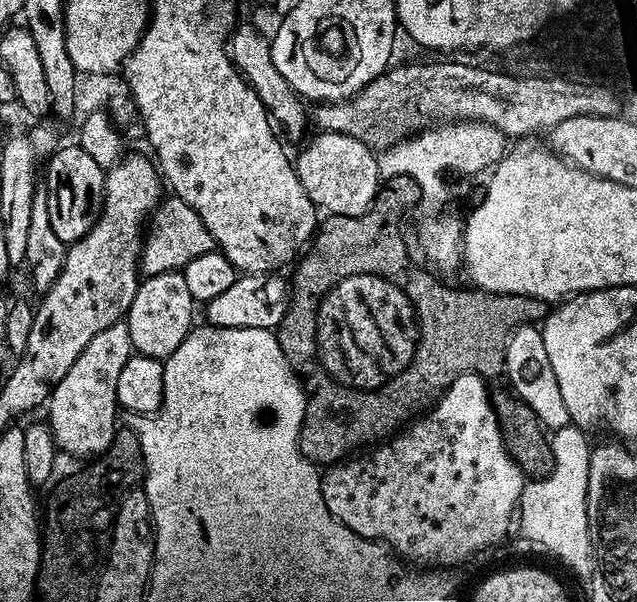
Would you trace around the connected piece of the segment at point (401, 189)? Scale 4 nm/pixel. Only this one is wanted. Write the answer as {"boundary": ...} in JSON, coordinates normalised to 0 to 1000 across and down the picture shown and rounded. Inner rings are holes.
{"boundary":[[[626,292],[603,297],[578,352],[565,359],[515,357],[513,367],[499,374],[485,417],[468,434],[463,467],[455,467],[451,520],[438,537],[435,556],[441,581],[469,626],[482,659],[482,681],[469,716],[469,744],[477,761],[496,774],[518,774],[556,752],[557,744],[587,736],[589,726],[601,731],[619,723],[636,703],[683,671],[724,621],[741,618],[760,628],[785,623],[796,563],[804,551],[818,538],[851,533],[862,517],[857,498],[760,485],[744,475],[713,478],[708,472],[694,472],[681,458],[681,450],[641,442],[641,420],[625,372],[637,362],[639,350],[662,331],[662,312],[650,296]],[[579,492],[582,505],[592,505],[589,512],[601,512],[601,498],[608,495],[608,512],[620,515],[630,532],[642,528],[639,505],[647,502],[653,523],[648,530],[651,565],[642,595],[623,595],[614,581],[604,551],[575,502]]]}

